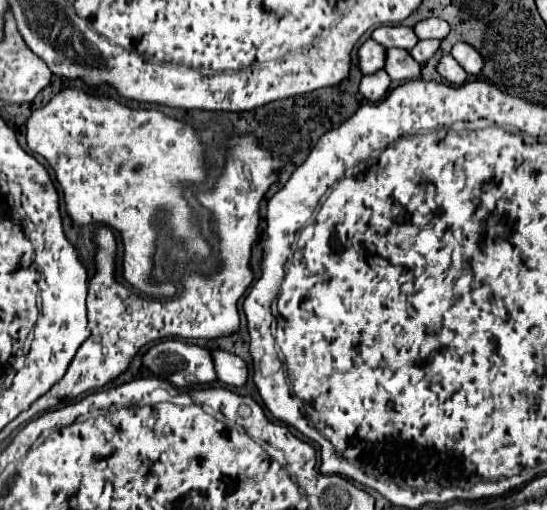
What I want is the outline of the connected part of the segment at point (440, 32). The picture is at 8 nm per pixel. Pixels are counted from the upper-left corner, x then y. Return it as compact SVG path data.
M427 18L427 20L421 20L413 26L413 32L417 34L419 40L425 40L425 38L445 38L449 34L449 24L441 18Z

